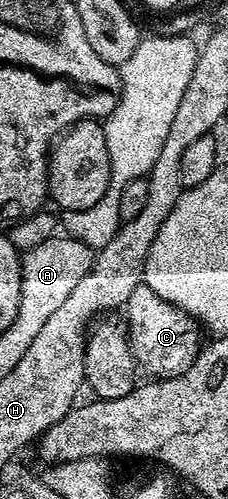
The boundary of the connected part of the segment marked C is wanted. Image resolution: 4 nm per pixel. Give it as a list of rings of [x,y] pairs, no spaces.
[[[139,286],[130,293],[127,303],[122,308],[123,322],[126,324],[126,338],[132,355],[136,359],[137,368],[144,371],[145,376],[156,379],[169,379],[182,375],[195,361],[202,350],[200,343],[201,324],[182,311],[164,303],[152,289]]]

